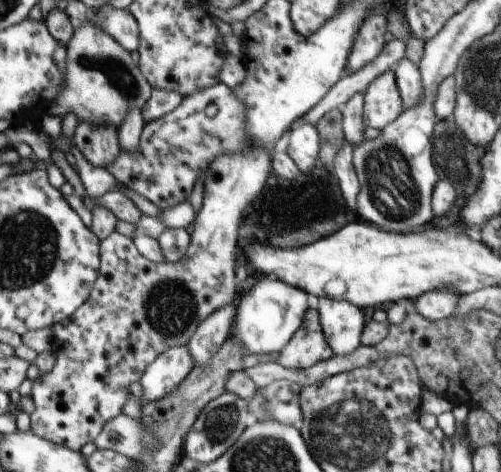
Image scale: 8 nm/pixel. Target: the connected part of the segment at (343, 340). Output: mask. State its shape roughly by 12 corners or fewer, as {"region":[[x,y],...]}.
{"region":[[320,297],[325,339],[338,357],[360,345],[363,311]]}

